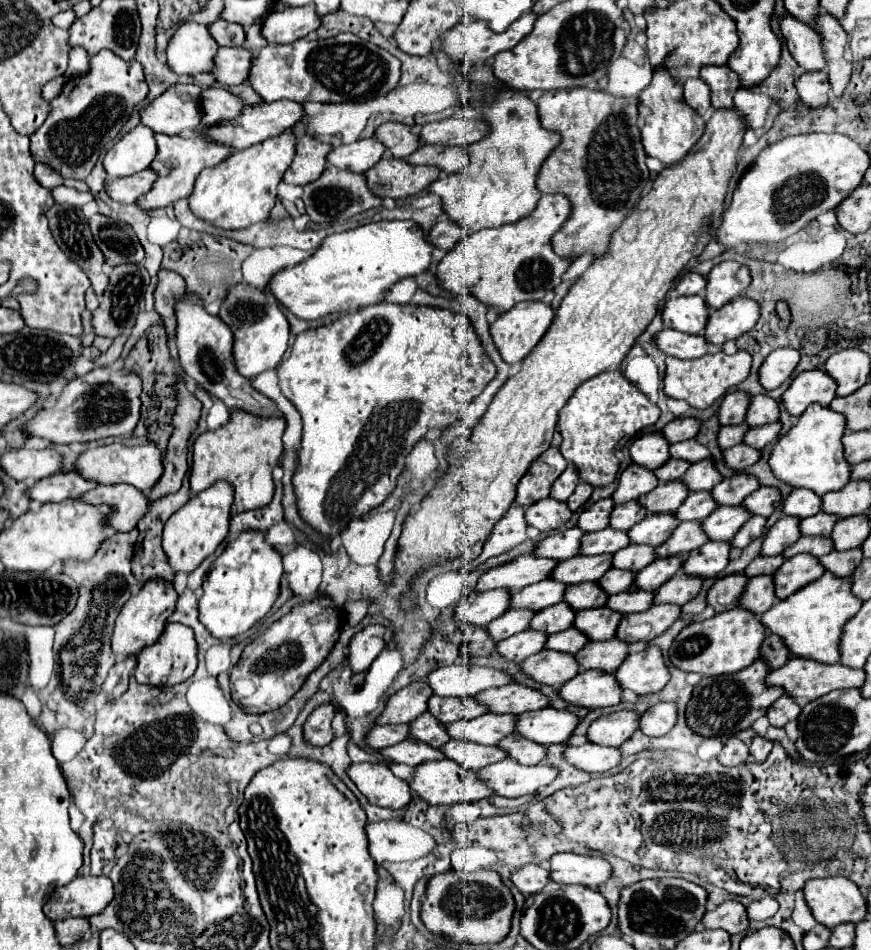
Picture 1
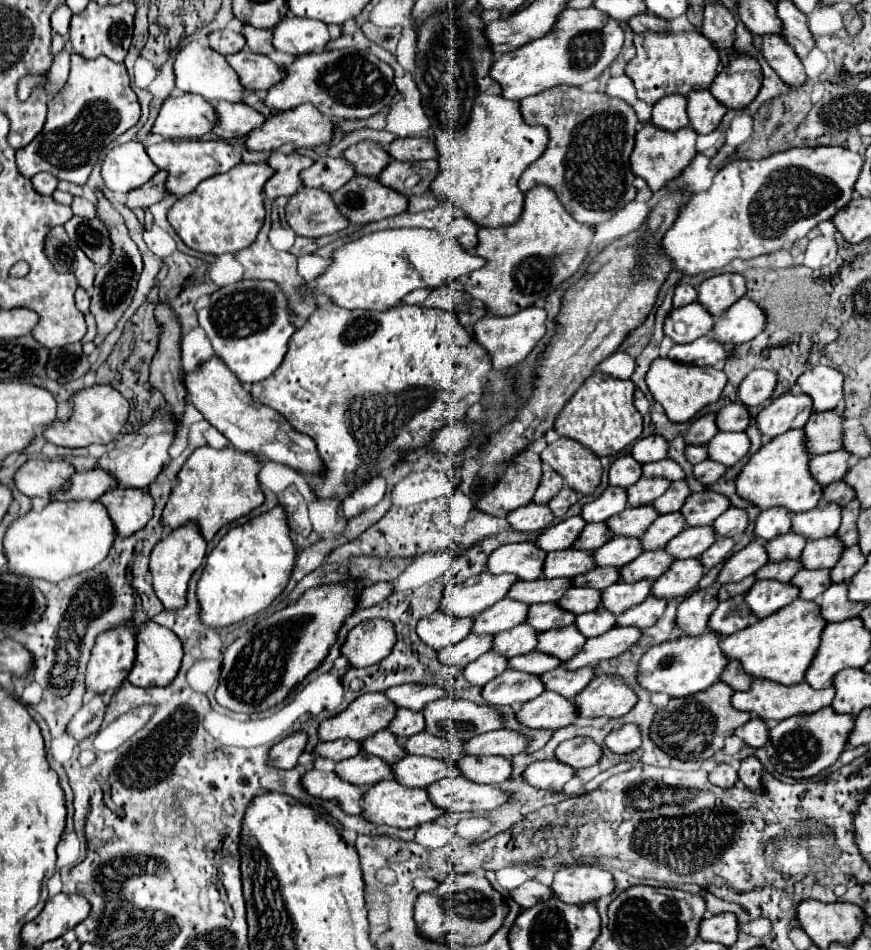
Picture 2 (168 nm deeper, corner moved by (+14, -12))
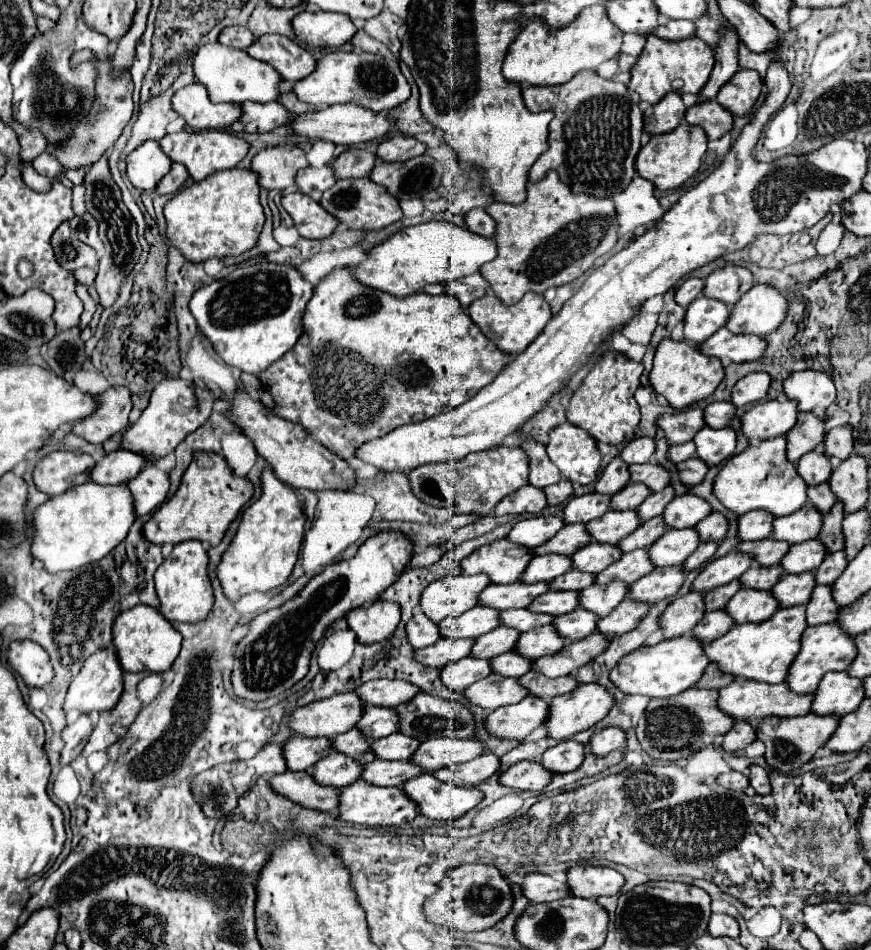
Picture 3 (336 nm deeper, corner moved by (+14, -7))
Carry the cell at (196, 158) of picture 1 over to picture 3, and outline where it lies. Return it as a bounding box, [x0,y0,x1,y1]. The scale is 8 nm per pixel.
[158,129,250,181]

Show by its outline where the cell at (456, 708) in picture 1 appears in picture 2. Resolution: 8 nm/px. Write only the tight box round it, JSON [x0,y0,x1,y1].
[388,708,426,738]

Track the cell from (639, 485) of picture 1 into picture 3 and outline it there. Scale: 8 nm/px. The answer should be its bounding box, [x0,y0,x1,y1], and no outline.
[564,495,610,525]

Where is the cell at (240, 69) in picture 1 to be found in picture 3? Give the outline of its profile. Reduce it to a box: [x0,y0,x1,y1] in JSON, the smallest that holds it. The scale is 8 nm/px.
[246,35,316,83]

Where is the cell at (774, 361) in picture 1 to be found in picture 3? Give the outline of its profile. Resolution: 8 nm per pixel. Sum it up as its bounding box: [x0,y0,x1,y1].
[730,373,770,407]

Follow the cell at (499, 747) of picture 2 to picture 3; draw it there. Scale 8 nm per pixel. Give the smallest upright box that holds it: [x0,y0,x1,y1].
[410,737,484,773]

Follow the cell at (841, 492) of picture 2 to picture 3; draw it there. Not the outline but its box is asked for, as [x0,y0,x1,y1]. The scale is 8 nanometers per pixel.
[806,483,836,513]

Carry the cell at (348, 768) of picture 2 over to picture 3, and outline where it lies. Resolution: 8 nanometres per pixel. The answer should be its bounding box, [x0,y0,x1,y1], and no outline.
[310,751,362,789]

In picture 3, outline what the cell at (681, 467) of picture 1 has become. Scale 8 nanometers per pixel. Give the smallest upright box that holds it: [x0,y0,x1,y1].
[610,483,650,511]

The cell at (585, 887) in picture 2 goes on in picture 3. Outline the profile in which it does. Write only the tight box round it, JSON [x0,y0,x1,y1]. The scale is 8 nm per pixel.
[568,865,624,899]

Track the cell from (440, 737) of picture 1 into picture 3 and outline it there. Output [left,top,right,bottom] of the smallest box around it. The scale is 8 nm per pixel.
[332,729,374,763]

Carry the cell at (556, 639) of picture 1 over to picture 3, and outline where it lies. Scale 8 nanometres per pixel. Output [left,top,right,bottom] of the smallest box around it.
[490,651,532,677]

